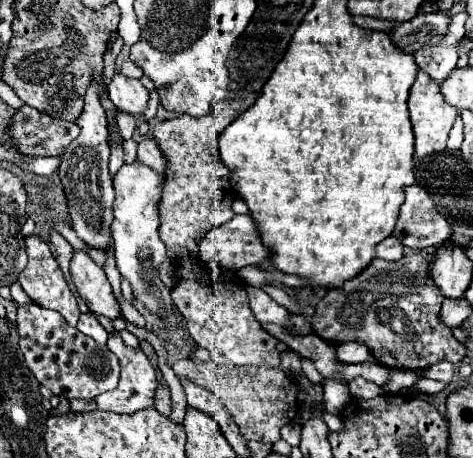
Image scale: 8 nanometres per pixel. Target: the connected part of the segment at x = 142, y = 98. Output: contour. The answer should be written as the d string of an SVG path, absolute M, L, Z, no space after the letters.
M116 73L108 83L108 95L118 111L124 111L128 115L144 113L150 99L150 93L138 79L124 77L122 73Z

